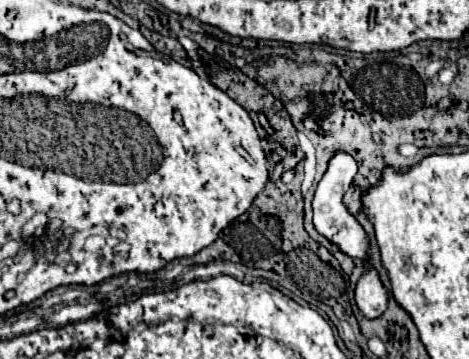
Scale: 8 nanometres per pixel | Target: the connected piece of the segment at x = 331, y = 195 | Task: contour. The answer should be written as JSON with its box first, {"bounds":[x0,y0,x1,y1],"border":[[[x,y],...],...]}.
{"bounds":[312,150,368,260],"border":[[[342,150],[334,152],[334,156],[328,160],[328,168],[326,168],[322,180],[316,186],[316,194],[314,194],[314,202],[312,202],[314,226],[316,226],[316,230],[322,236],[326,236],[330,242],[334,242],[344,254],[348,254],[352,258],[368,260],[368,238],[366,238],[366,232],[362,230],[362,226],[356,222],[356,218],[342,204],[342,196],[350,188],[356,172],[358,172],[356,160],[350,154],[346,154]]]}

